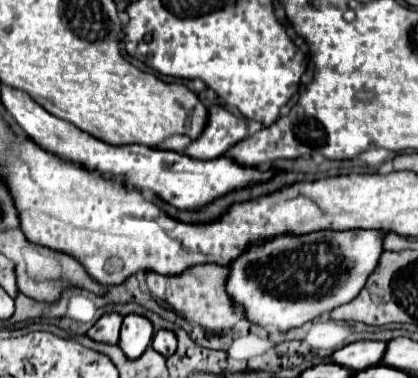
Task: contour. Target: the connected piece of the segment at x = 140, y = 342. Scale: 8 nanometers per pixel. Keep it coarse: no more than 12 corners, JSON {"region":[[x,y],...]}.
{"region":[[139,314],[123,318],[119,348],[137,360],[151,344],[153,326]]}

